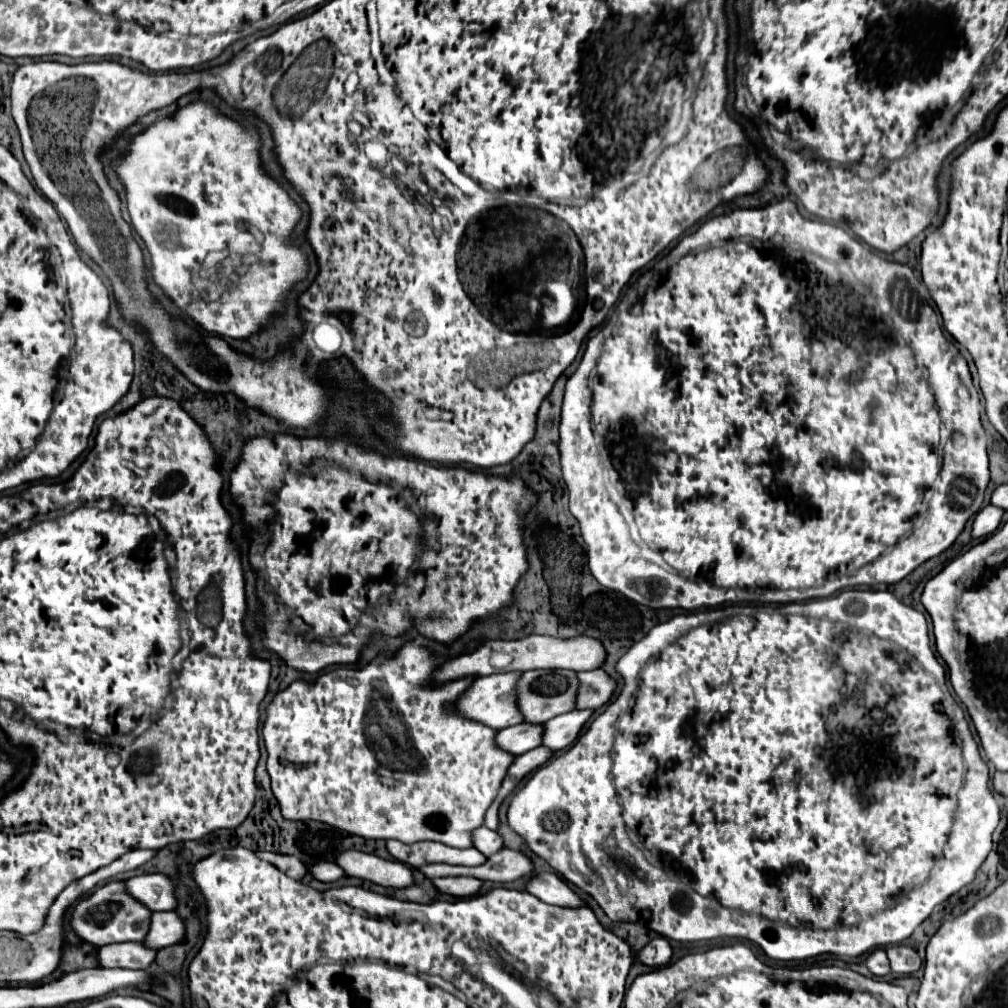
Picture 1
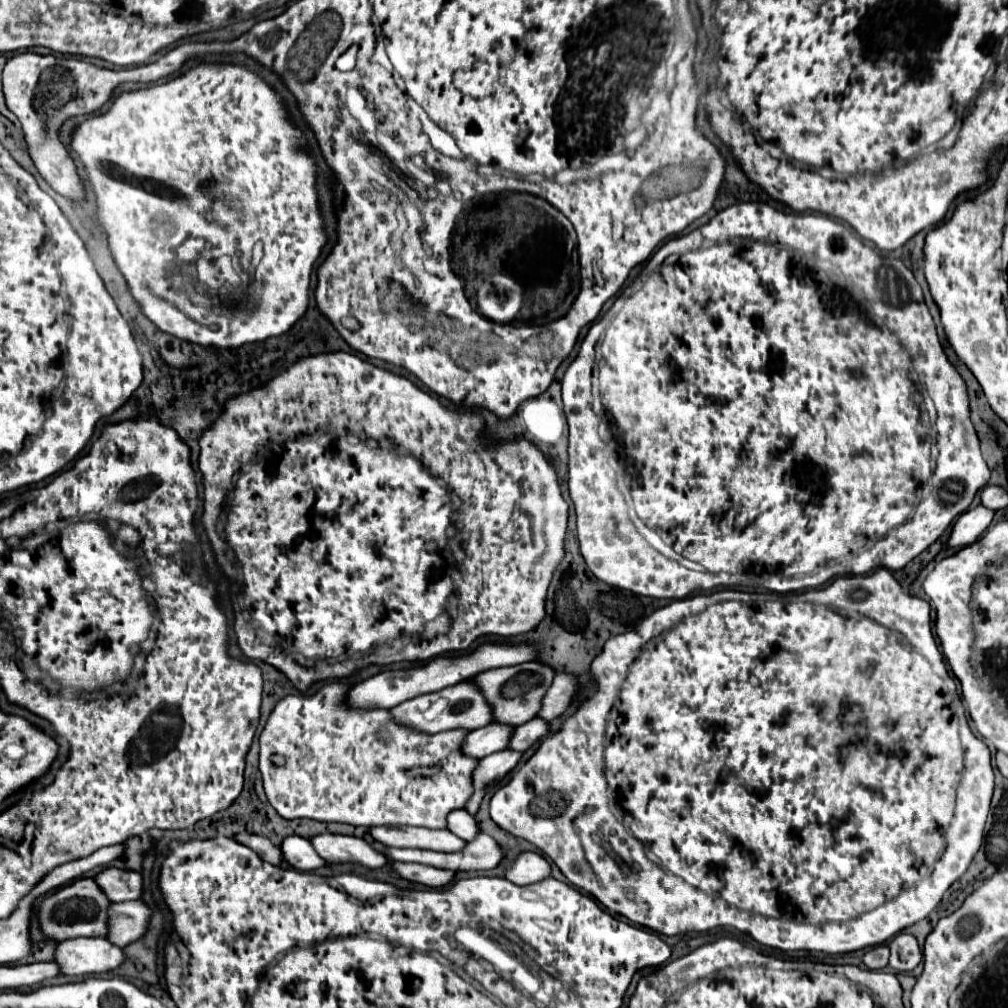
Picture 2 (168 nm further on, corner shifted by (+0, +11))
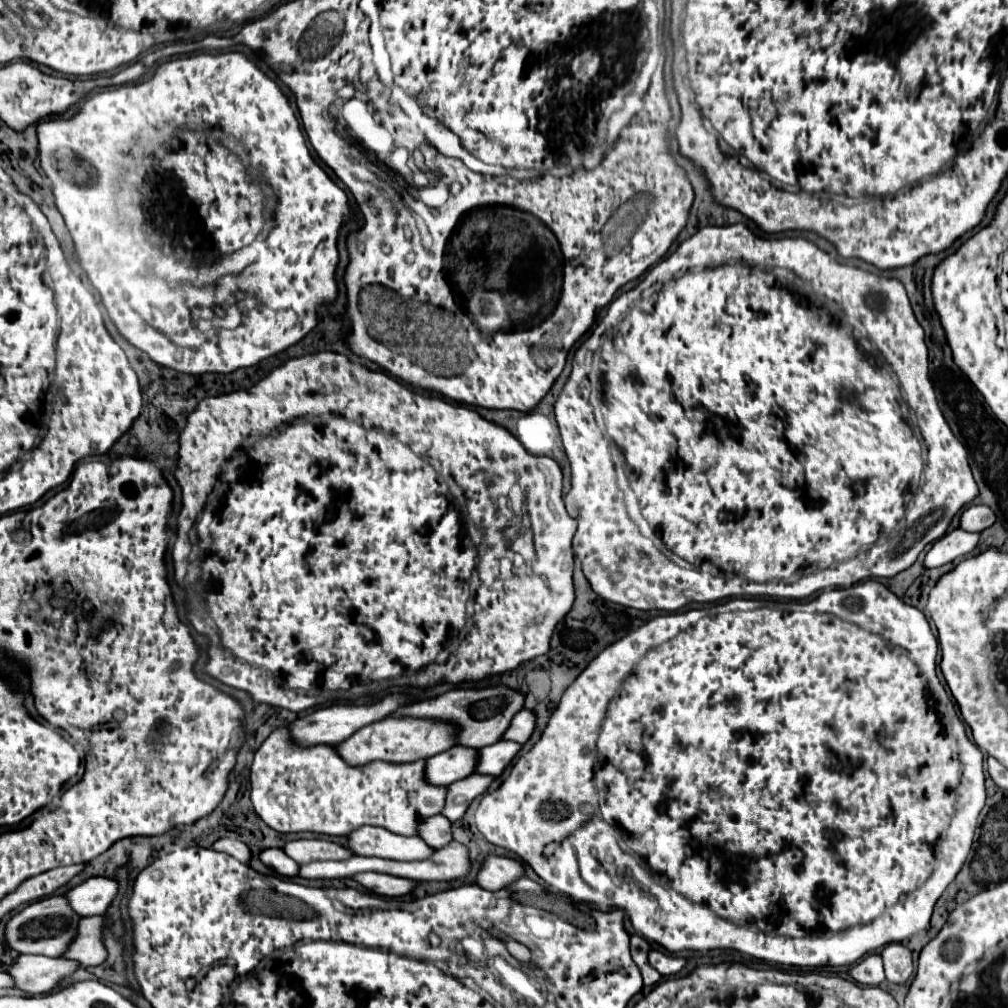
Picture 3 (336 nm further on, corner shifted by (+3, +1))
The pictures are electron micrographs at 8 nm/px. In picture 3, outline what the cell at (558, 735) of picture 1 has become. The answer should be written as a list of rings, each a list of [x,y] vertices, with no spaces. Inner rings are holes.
[[[497,741],[493,745],[487,745],[485,749],[479,749],[477,765],[475,765],[473,773],[499,777],[503,773],[503,769],[509,765],[509,761],[517,755],[519,749],[521,749],[521,745],[517,745],[513,741]]]

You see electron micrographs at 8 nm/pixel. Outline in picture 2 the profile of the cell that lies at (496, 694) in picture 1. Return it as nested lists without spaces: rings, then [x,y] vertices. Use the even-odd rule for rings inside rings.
[[[460,681],[452,687],[408,699],[408,701],[396,705],[392,709],[392,713],[400,723],[410,725],[424,733],[440,733],[440,731],[448,731],[448,729],[456,729],[456,727],[478,729],[478,727],[484,727],[494,721],[492,707],[490,707],[488,699],[484,697],[482,689],[474,681]]]

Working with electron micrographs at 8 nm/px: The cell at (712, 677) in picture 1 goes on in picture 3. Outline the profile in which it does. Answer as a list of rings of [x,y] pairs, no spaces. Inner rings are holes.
[[[869,579],[847,589],[827,589],[811,601],[799,601],[801,609],[813,613],[779,611],[771,607],[733,611],[731,603],[735,601],[729,601],[729,605],[725,603],[723,607],[717,605],[705,609],[709,613],[703,615],[699,621],[697,611],[661,614],[637,631],[631,631],[625,639],[605,647],[563,693],[539,741],[525,755],[519,757],[509,777],[495,791],[483,795],[475,811],[475,825],[489,843],[515,853],[549,887],[569,895],[576,902],[595,904],[599,909],[623,909],[641,937],[659,943],[671,953],[683,949],[703,954],[713,949],[735,949],[780,967],[851,966],[865,953],[873,953],[889,943],[907,941],[911,935],[923,931],[929,925],[935,901],[955,879],[973,845],[977,817],[985,805],[983,755],[977,745],[967,739],[965,727],[956,715],[954,703],[936,674],[939,643],[931,633],[925,615],[919,609],[903,603],[885,585]],[[623,872],[625,883],[616,885],[610,875]]]

